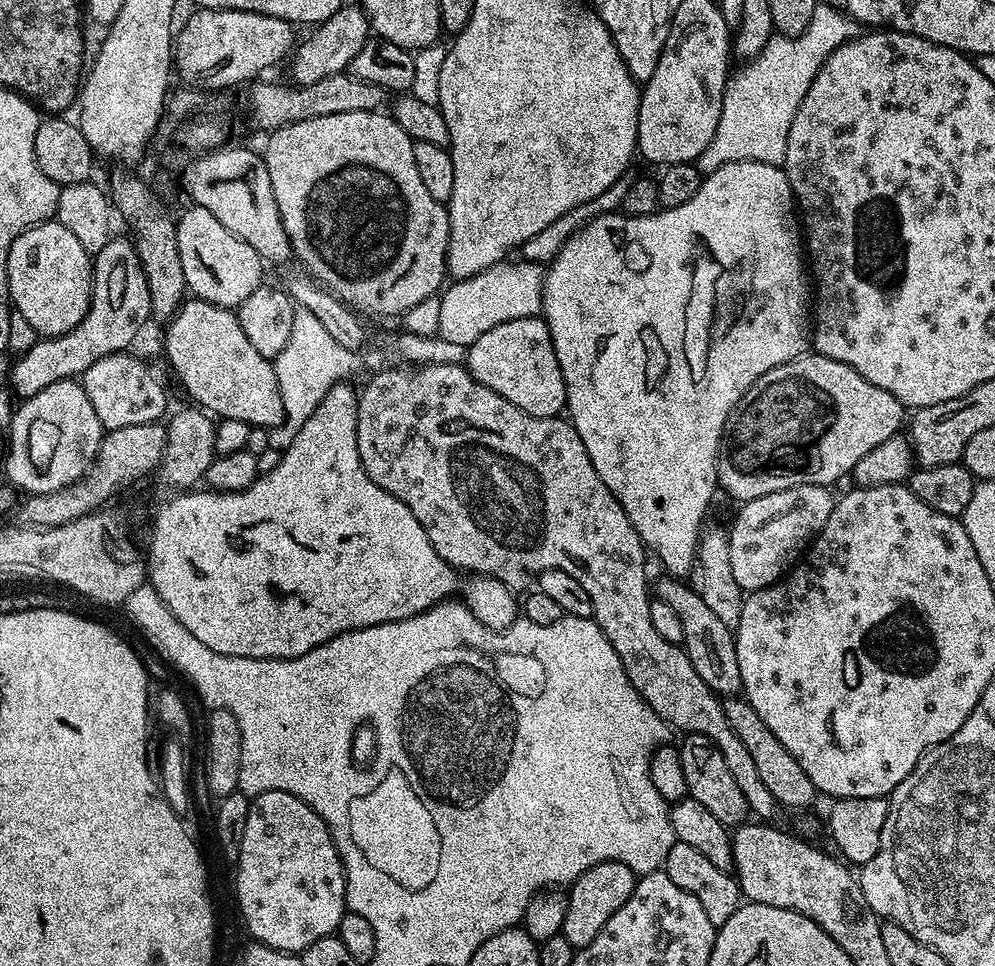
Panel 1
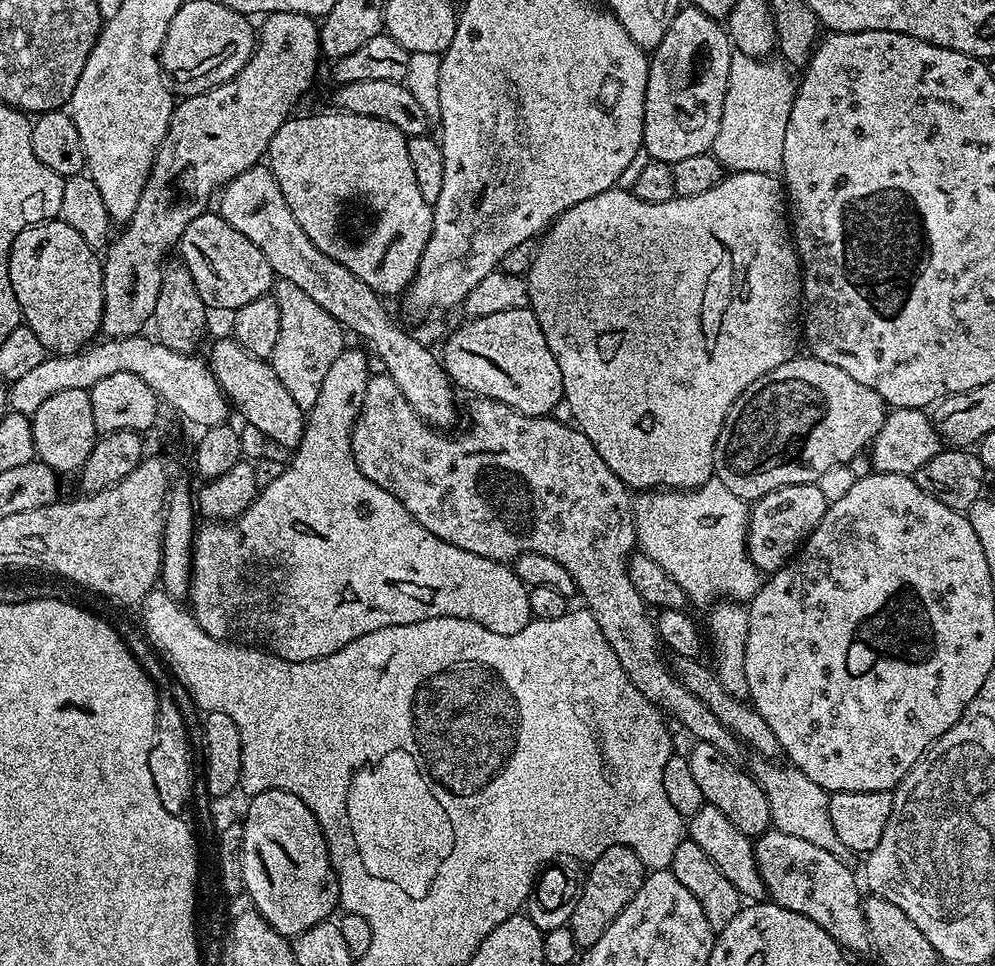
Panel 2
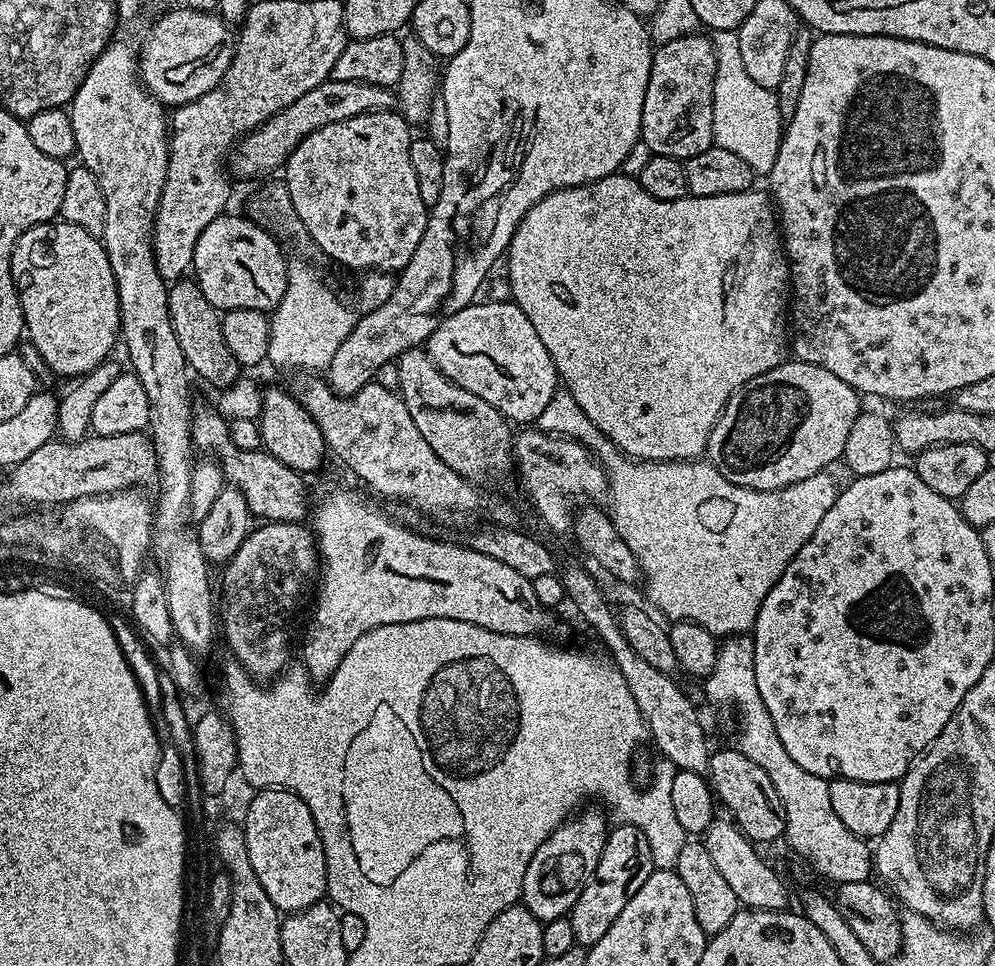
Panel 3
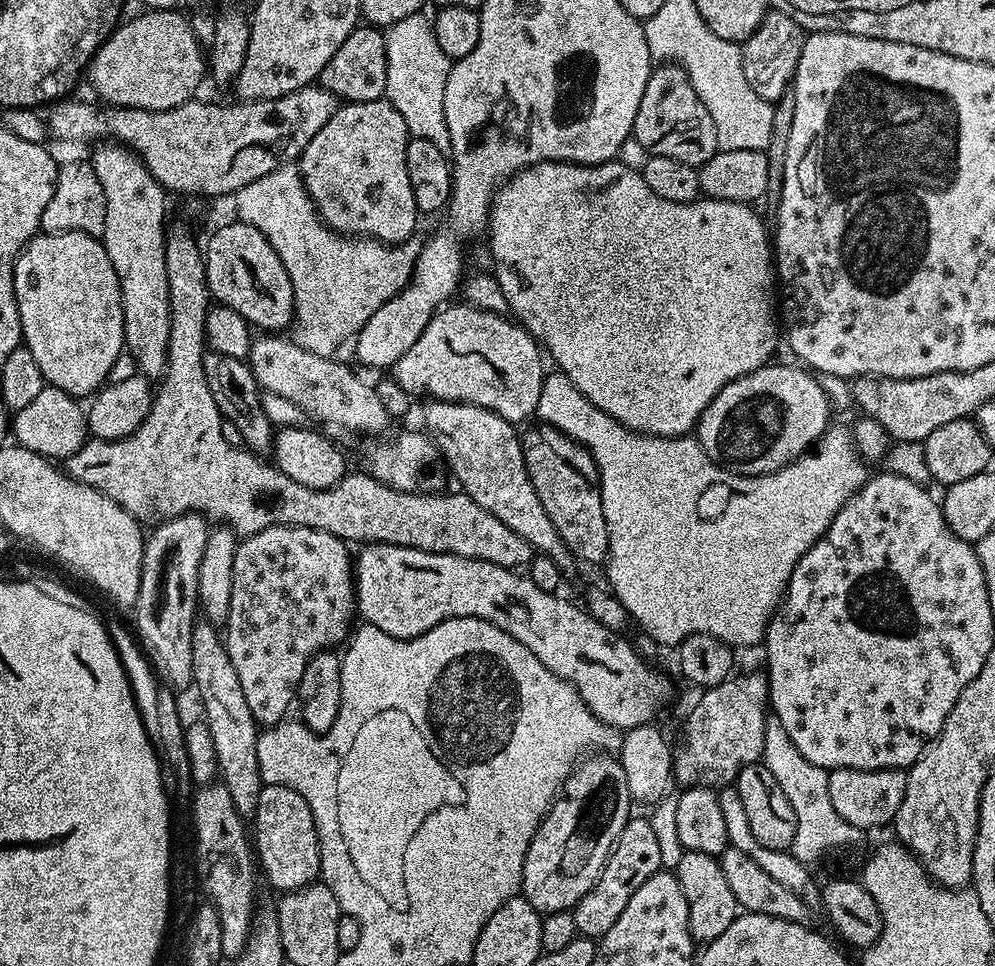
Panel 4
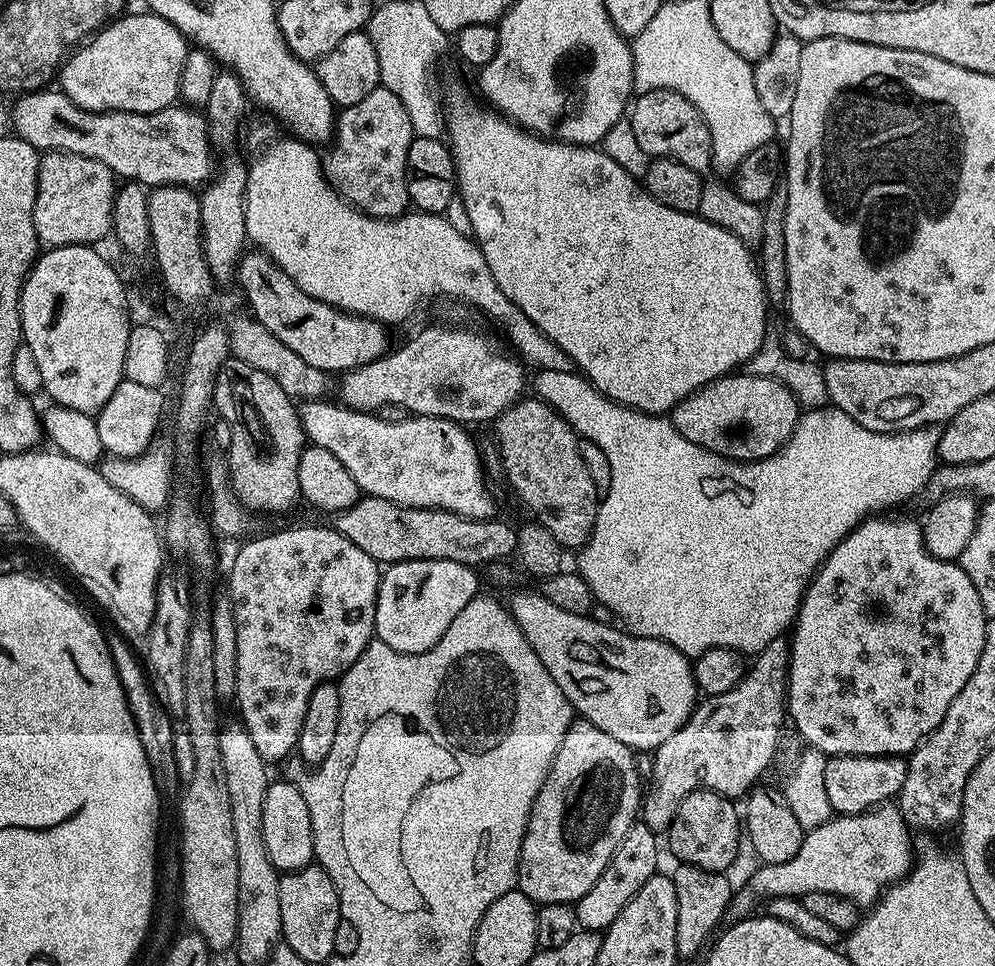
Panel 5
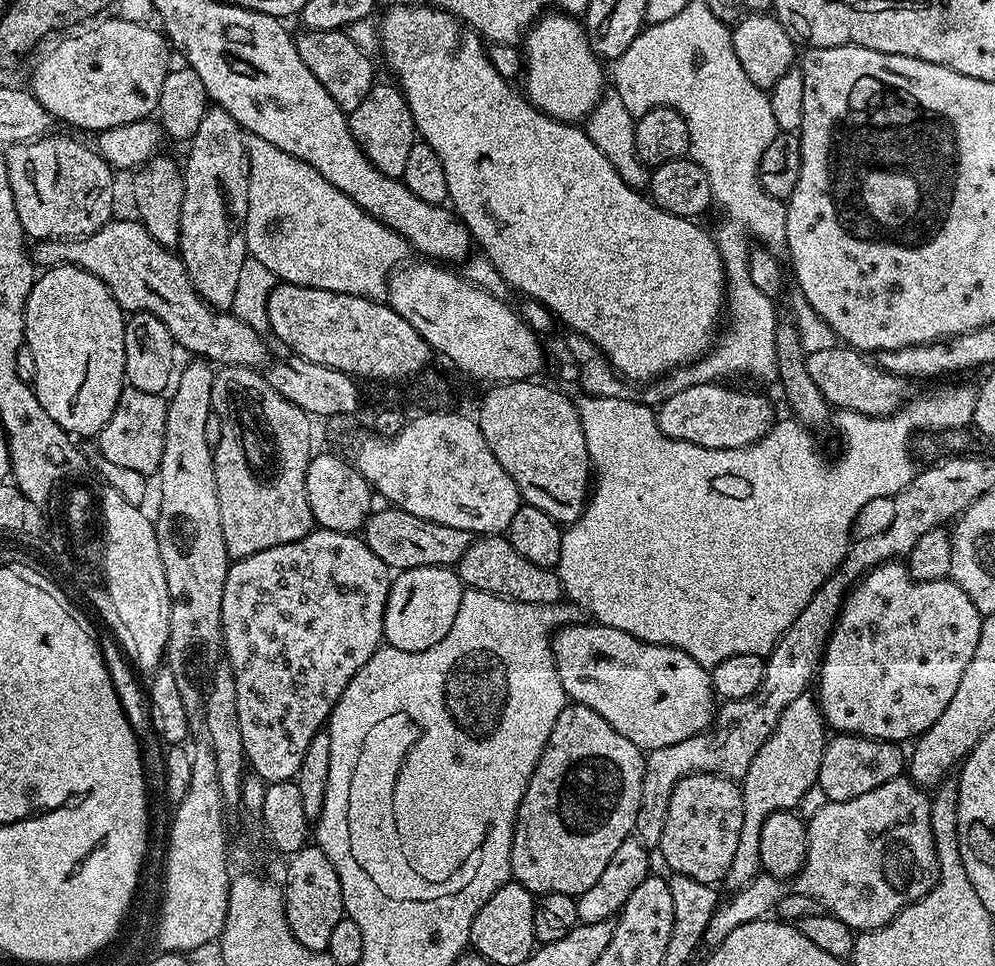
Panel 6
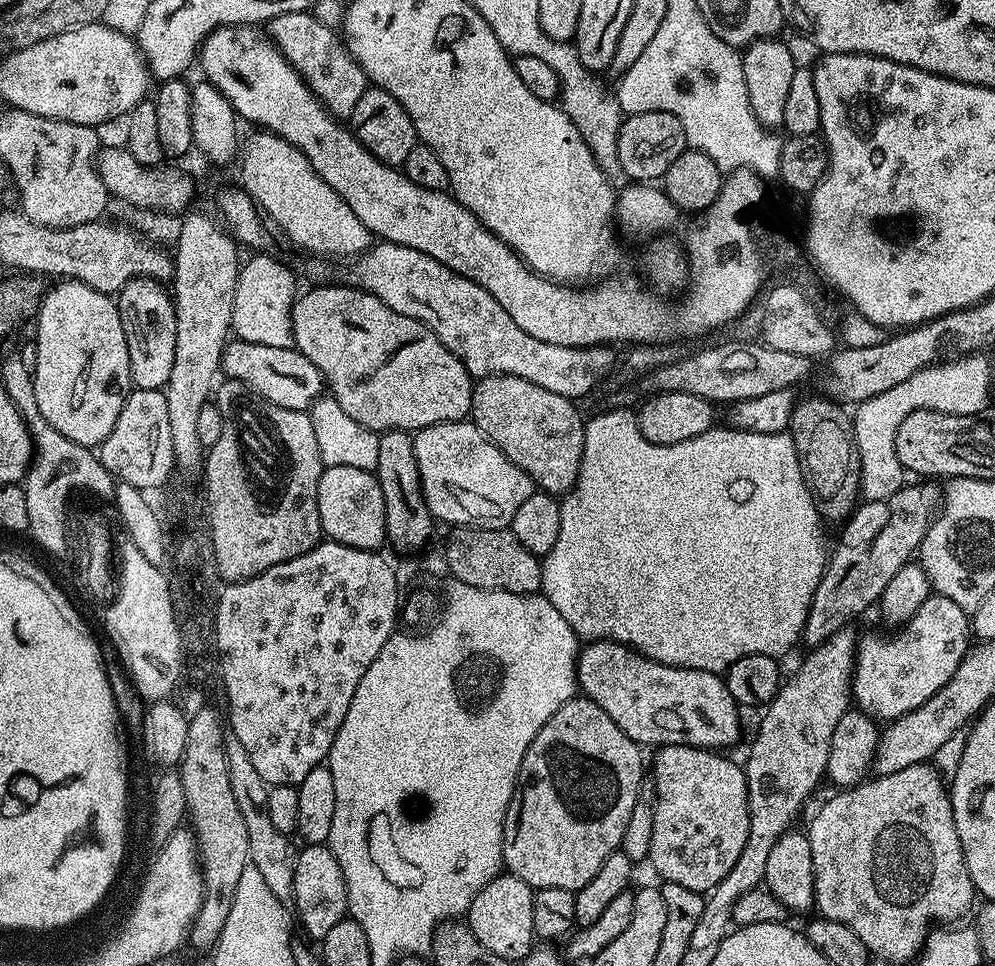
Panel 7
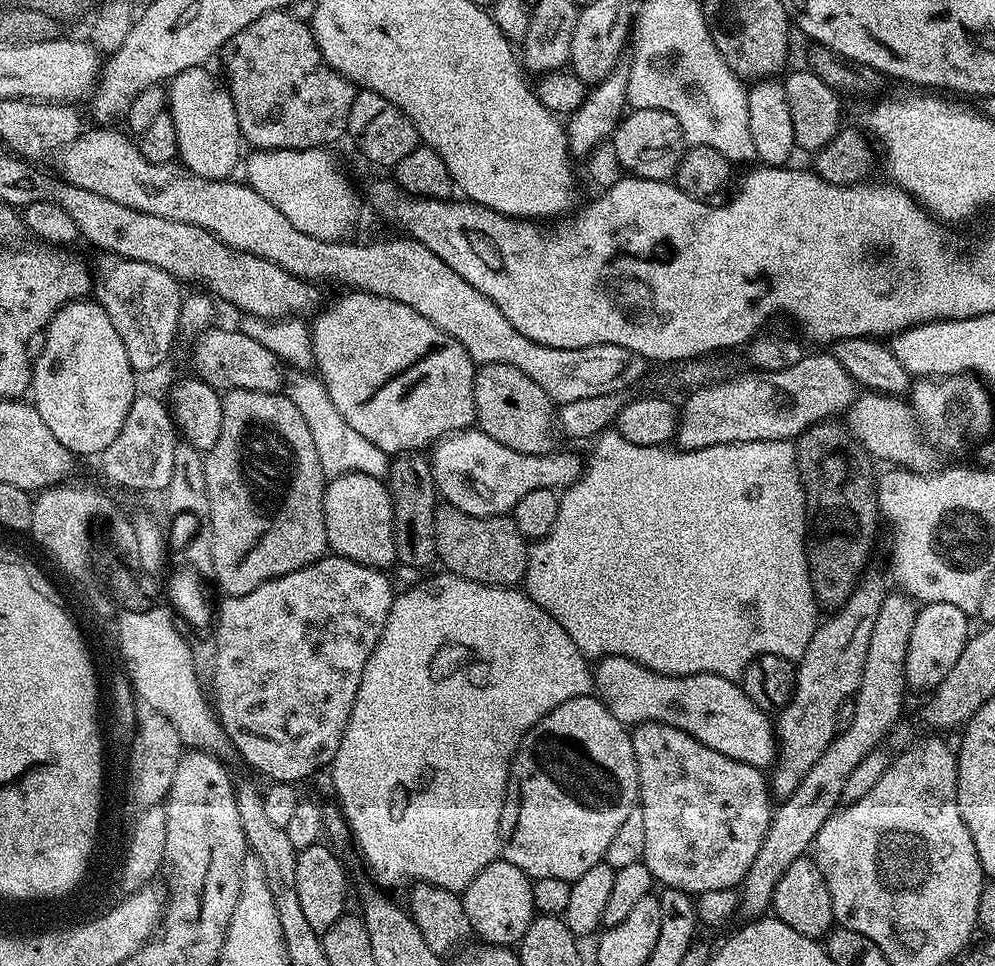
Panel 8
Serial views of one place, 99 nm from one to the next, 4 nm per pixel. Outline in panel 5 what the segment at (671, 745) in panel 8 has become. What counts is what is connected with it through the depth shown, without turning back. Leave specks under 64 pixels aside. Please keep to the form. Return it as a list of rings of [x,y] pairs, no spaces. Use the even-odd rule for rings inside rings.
[[[691,792],[682,802],[682,806],[678,806],[678,814],[673,818],[672,824],[668,827],[666,833],[666,848],[673,852],[675,858],[682,864],[693,864],[702,870],[710,870],[711,872],[729,871],[728,867],[736,860],[736,847],[739,846],[740,840],[742,844],[742,816],[729,797],[718,794],[717,792]]]

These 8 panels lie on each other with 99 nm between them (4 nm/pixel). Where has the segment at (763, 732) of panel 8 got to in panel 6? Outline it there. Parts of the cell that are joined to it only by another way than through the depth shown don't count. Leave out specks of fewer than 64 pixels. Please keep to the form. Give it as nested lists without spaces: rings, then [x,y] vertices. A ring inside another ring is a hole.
[[[587,622],[573,628],[561,627],[552,642],[552,654],[556,657],[558,678],[569,701],[584,704],[594,714],[602,714],[618,734],[630,738],[641,750],[662,746],[674,746],[694,734],[704,731],[713,723],[718,697],[712,690],[712,673],[703,668],[690,654],[661,644],[647,644],[645,640],[626,634],[626,630],[614,630],[605,624]]]

